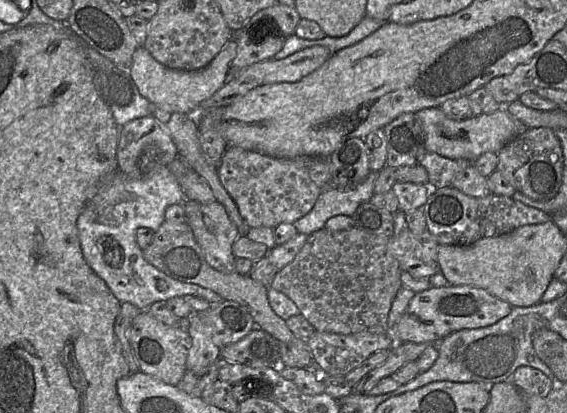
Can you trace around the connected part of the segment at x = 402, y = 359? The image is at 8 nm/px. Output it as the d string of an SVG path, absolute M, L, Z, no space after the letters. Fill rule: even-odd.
M396 343L386 361L366 374L353 388L353 392L366 393L382 378L395 374L405 364L417 361L424 350L437 343Z

